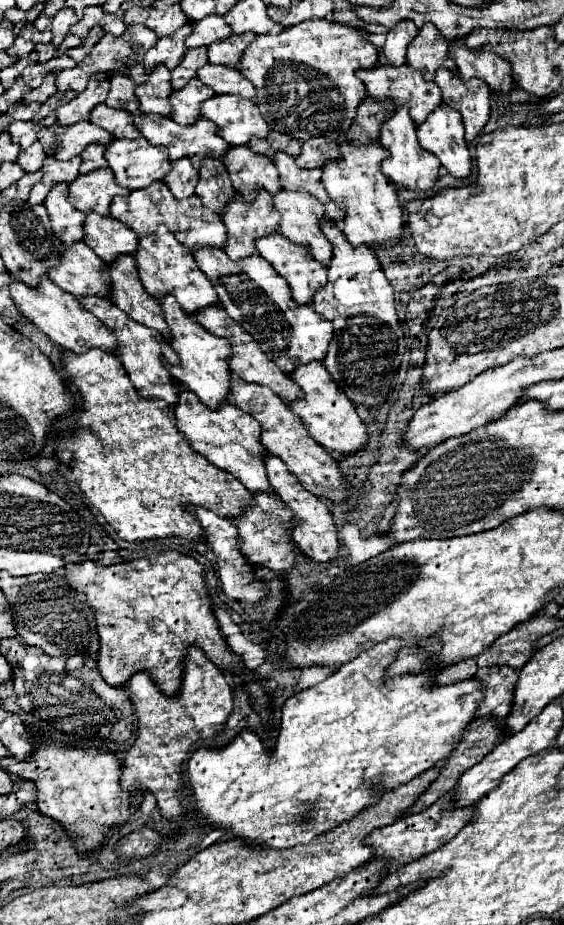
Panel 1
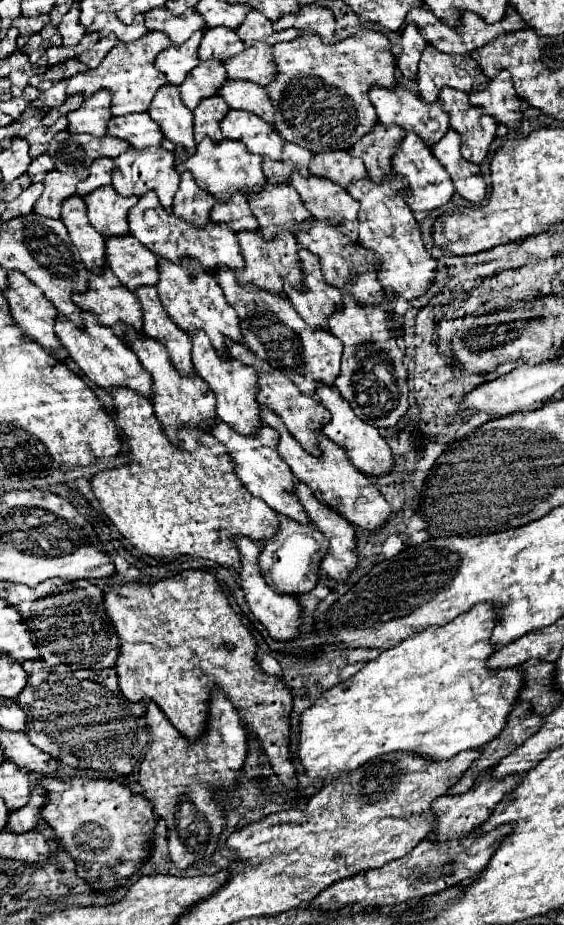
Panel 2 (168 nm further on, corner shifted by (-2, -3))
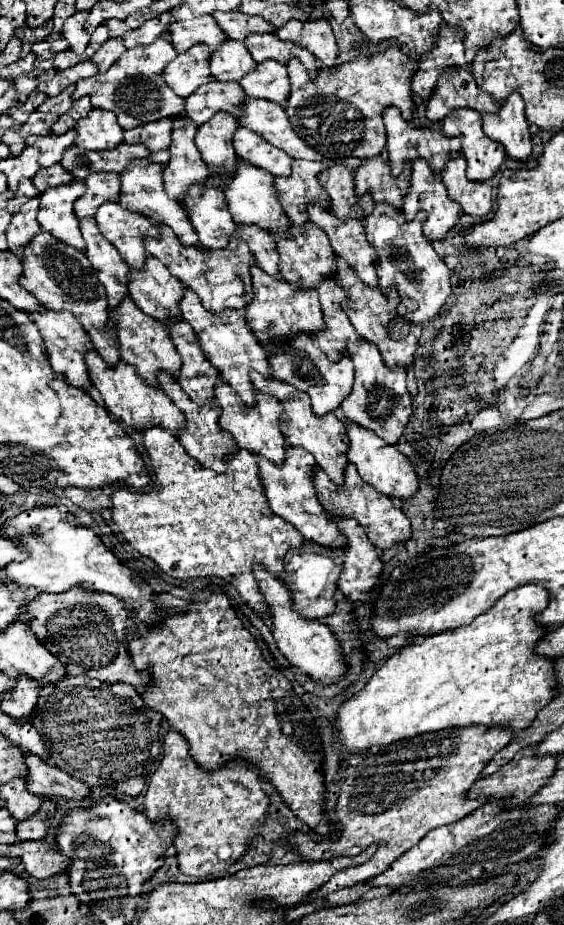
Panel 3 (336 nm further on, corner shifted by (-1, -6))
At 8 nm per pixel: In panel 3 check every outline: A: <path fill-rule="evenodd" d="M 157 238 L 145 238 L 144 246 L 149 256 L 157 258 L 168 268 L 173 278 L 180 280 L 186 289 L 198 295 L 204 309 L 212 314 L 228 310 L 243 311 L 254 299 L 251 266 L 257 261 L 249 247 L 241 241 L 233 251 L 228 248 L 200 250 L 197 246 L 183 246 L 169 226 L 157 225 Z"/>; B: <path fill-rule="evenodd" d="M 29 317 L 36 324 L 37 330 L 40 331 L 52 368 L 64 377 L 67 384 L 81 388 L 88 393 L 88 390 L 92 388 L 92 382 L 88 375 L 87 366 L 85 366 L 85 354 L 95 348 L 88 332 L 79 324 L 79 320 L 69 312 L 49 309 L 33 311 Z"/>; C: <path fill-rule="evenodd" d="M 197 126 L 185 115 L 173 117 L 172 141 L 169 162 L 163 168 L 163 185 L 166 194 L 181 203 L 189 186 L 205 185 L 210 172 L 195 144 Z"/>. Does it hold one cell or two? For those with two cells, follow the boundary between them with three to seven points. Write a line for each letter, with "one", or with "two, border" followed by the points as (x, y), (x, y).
A: one
B: one
C: one

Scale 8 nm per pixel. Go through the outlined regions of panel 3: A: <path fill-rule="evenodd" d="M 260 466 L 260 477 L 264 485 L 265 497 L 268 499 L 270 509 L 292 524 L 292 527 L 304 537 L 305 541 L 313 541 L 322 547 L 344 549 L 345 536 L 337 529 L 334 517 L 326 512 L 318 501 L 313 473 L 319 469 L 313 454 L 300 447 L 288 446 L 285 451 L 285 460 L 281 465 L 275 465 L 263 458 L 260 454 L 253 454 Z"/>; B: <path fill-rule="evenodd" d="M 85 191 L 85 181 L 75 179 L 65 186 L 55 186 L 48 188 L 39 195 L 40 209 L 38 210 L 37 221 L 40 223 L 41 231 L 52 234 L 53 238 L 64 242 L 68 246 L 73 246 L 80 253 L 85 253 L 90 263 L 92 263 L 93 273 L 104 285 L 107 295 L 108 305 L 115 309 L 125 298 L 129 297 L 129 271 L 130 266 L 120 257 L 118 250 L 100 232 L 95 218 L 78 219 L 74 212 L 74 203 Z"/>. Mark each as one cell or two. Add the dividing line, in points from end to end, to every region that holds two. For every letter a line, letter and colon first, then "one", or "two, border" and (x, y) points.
A: one
B: two, border (79, 219), (79, 230), (84, 241), (85, 252)

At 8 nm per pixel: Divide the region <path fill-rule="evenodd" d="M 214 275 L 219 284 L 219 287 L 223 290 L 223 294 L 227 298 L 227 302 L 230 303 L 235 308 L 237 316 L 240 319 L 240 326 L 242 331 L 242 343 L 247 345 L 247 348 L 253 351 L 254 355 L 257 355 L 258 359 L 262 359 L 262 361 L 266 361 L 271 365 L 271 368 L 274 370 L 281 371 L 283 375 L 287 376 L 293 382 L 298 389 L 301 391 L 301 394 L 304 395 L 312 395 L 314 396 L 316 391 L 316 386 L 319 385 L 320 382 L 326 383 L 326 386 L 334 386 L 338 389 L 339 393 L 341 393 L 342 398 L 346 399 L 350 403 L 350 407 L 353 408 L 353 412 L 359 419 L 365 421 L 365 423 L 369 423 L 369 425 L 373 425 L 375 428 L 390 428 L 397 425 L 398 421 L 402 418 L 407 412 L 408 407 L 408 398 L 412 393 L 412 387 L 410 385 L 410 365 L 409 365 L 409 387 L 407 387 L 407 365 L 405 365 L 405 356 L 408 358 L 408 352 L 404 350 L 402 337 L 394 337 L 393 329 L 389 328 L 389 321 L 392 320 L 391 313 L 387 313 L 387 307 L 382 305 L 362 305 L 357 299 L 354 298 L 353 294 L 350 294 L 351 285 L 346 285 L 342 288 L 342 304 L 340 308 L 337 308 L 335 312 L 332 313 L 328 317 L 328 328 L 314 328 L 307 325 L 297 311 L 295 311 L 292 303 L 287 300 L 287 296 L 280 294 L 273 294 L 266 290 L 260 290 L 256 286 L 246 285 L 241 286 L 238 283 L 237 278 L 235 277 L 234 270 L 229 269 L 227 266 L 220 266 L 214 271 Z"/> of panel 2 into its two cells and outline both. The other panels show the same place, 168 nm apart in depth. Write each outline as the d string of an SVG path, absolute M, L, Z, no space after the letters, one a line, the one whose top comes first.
M220 266L214 275L227 298L227 302L235 308L240 319L242 343L266 361L274 370L281 371L293 382L301 394L314 396L316 386L320 382L326 386L334 386L335 378L340 373L340 361L343 343L331 334L328 328L314 328L307 325L287 296L260 290L256 286L241 286L235 277L234 270Z
M346 285L342 288L342 304L340 308L337 308L335 312L332 313L328 317L328 330L331 334L338 337L340 341L343 343L343 351L340 361L340 373L337 378L335 378L334 387L338 389L339 393L341 393L342 398L346 399L350 403L350 407L353 408L353 412L359 419L365 421L365 423L369 423L369 425L373 425L375 428L390 428L397 425L398 421L402 418L407 412L408 407L408 398L412 393L412 387L410 385L410 365L409 365L409 387L407 387L407 365L405 365L405 356L408 358L408 352L404 350L402 337L394 337L393 329L389 328L389 321L392 320L391 313L387 313L387 307L382 305L362 305L357 299L354 298L353 294L350 294L351 285Z

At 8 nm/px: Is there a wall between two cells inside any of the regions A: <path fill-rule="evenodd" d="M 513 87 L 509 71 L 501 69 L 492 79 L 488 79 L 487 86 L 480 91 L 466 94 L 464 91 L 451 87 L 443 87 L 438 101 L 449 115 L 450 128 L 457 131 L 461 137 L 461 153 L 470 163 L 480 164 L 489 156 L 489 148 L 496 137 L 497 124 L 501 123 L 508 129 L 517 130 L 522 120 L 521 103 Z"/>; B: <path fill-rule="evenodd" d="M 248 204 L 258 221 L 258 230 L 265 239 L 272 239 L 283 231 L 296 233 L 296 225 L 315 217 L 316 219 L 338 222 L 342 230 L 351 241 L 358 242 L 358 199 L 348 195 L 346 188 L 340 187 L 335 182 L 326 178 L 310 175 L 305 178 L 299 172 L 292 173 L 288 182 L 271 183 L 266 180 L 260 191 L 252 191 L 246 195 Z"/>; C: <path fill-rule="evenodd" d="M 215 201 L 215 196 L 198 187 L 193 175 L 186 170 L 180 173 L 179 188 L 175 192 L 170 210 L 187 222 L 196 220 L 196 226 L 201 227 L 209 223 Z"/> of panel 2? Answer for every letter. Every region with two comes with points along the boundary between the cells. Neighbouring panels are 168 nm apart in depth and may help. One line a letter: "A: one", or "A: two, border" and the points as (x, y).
A: two, border (468, 94), (468, 100), (473, 105), (478, 105), (498, 122)
B: two, border (288, 181), (300, 199), (311, 216)
C: one

